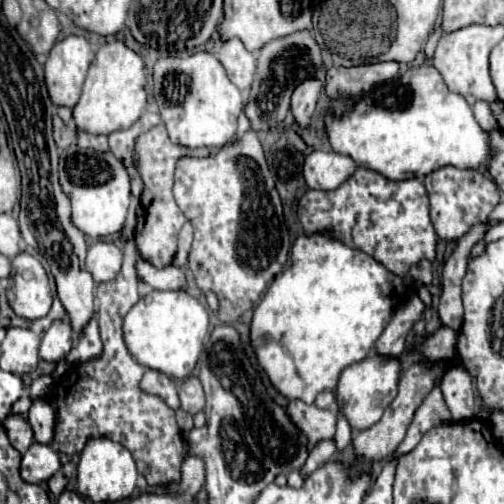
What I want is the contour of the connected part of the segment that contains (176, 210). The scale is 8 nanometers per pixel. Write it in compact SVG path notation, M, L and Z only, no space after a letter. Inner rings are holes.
M164 123L152 127L150 131L142 133L136 139L134 145L134 165L138 167L142 181L144 181L144 191L140 197L140 209L138 209L138 225L136 225L136 249L142 259L152 263L156 269L168 267L176 255L176 237L182 225L186 223L186 217L182 215L180 207L174 203L172 195L172 185L174 185L174 167L180 157L206 157L210 155L208 147L200 149L190 149L190 147L180 147L168 139Z

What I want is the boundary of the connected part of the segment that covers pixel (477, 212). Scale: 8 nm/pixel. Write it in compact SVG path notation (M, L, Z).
M446 165L426 175L424 185L430 197L430 217L440 239L460 239L472 225L486 223L490 211L500 201L496 183L478 169L456 169Z

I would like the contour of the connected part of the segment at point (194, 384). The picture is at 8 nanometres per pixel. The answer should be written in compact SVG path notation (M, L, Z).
M188 377L182 387L178 389L178 397L182 401L182 409L188 411L190 415L196 415L198 411L204 409L204 391L202 391L202 383L198 377Z

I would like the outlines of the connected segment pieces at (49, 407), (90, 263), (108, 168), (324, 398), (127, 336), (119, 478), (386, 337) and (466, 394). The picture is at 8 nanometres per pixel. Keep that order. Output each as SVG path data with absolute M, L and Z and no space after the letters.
M36 399L34 405L30 407L28 421L34 429L34 439L38 443L50 445L56 427L56 407L46 399Z
M98 241L92 247L88 247L88 255L86 255L86 271L94 277L96 283L102 281L110 281L118 275L122 267L122 249L106 243L106 241Z
M70 145L60 153L58 173L62 191L72 205L72 225L94 239L120 233L130 205L130 177L112 153L82 151L78 145Z
M322 391L322 393L316 397L316 401L314 401L314 405L320 407L320 409L332 409L334 403L336 403L336 399L334 399L334 393L332 393L332 391Z
M150 291L124 317L124 343L142 365L184 379L196 367L202 343L208 335L208 313L186 291Z
M106 437L90 439L80 453L78 493L88 497L94 503L106 503L106 501L118 501L118 499L130 497L132 491L136 489L136 477L138 477L138 471L130 451L120 443L114 443L112 439L106 439Z
M418 295L408 297L396 309L392 321L388 323L388 327L380 335L380 339L376 343L376 353L398 357L406 347L406 337L412 333L412 327L420 319L424 309L426 309L426 305L420 301Z
M450 369L442 377L440 391L452 413L452 421L468 421L474 417L472 377L464 369Z

